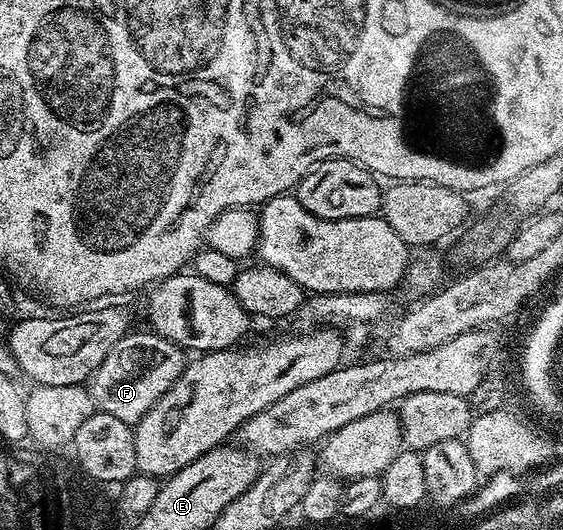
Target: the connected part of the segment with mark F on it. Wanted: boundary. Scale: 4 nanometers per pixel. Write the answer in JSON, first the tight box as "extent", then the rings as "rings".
{"extent":[87,332,186,424],"rings":[[[130,332],[113,345],[111,352],[107,352],[107,360],[103,360],[89,377],[87,389],[100,413],[136,424],[177,383],[186,365],[186,351],[162,334]]]}

